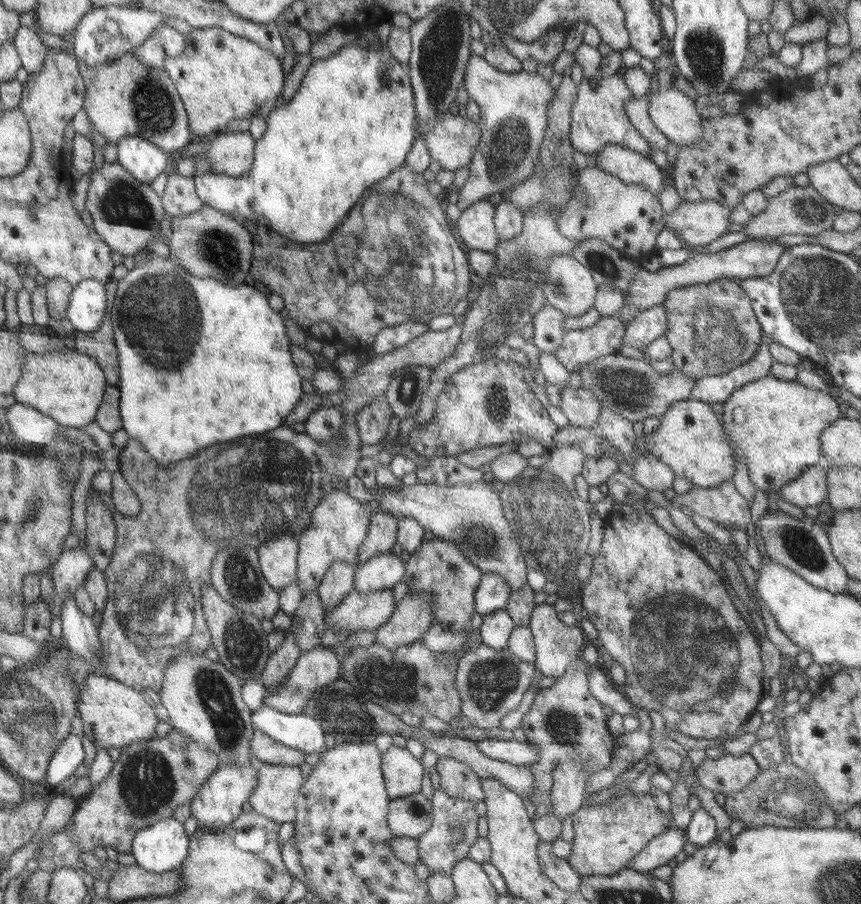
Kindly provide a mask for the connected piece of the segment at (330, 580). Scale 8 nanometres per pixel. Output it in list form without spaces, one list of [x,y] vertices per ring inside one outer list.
[[[344,561],[332,563],[327,575],[317,587],[325,612],[333,610],[345,597],[355,591],[354,576],[356,566]]]

